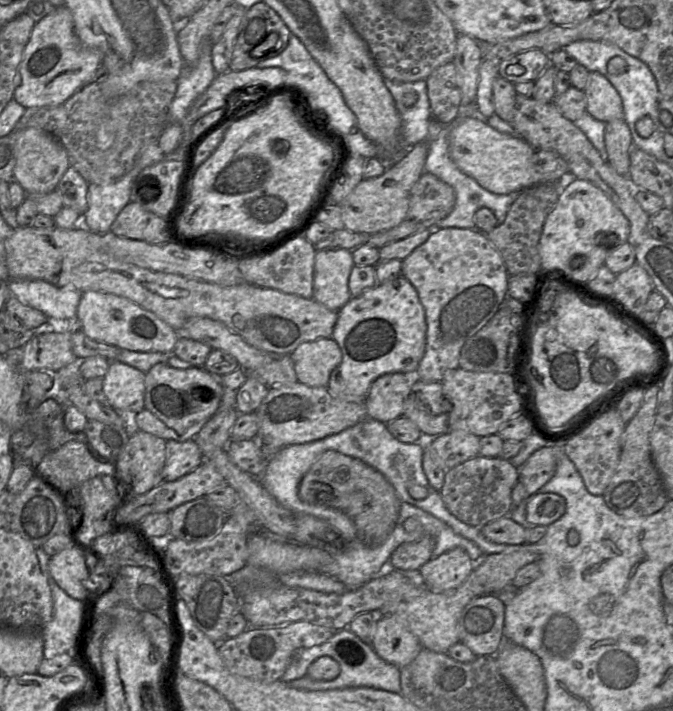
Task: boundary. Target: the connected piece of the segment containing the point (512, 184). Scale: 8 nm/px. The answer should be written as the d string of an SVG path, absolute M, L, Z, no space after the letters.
M460 115L449 127L449 150L454 163L484 189L494 194L509 194L540 184L533 168L536 149L525 139L503 134L478 115Z

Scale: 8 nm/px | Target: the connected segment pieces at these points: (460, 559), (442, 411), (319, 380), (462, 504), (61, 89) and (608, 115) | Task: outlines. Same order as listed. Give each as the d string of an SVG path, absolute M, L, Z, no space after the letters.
M453 548L424 564L419 572L425 587L434 592L448 592L462 585L476 563L467 552Z
M413 380L404 402L403 416L410 419L422 432L424 439L432 439L449 431L450 403L443 395L441 382Z
M332 337L303 342L290 355L297 381L310 387L327 387L331 372L342 361L342 351Z
M478 455L448 469L440 491L448 510L460 521L477 528L508 516L511 511L512 490L519 481L519 468L500 457Z
M65 6L37 22L24 49L19 67L19 84L13 99L25 108L52 107L67 101L85 81L102 67L99 50L85 46L74 31L73 17Z
M590 72L586 88L586 111L595 119L609 123L623 119L622 99L611 82L599 72Z

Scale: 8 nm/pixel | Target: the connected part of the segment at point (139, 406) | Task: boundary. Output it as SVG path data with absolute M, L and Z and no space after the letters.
M111 361L103 377L103 391L114 410L137 414L145 409L146 373L122 362Z

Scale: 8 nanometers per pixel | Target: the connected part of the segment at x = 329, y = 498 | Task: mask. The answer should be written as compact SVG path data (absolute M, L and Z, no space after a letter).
M325 451L302 478L298 495L312 506L338 510L351 519L356 528L356 540L368 548L381 545L393 530L402 503L392 485L376 469L363 461Z

